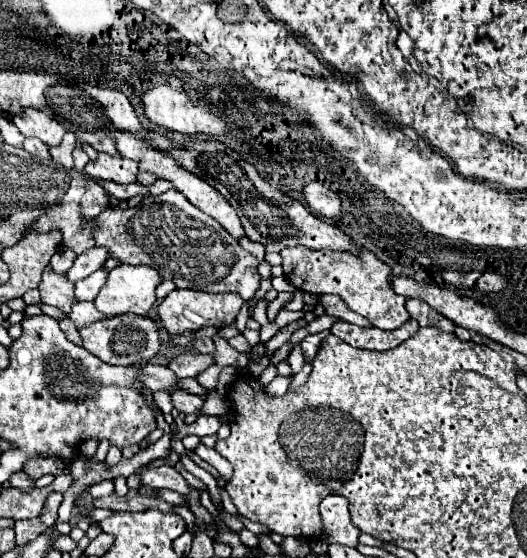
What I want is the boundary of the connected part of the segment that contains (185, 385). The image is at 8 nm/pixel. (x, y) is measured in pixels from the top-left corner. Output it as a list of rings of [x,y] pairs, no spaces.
[[[196,378],[181,379],[176,391],[179,390],[179,388],[199,396],[206,396],[208,394],[208,391],[197,382]]]

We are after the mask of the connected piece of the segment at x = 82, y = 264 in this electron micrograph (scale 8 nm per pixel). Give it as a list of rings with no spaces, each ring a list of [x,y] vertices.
[[[92,247],[92,249],[88,249],[88,251],[84,251],[82,255],[76,257],[74,265],[66,273],[66,279],[72,281],[72,283],[76,283],[78,279],[84,279],[84,277],[92,275],[94,271],[98,271],[104,265],[106,259],[108,259],[108,251],[106,249]]]

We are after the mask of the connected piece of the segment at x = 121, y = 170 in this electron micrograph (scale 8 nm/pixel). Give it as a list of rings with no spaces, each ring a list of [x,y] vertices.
[[[100,153],[96,161],[90,161],[84,167],[84,173],[94,179],[112,179],[118,183],[136,183],[138,165],[126,157],[112,157],[108,153]]]

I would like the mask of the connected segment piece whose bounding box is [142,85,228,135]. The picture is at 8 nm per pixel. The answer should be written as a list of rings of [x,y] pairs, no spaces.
[[[158,85],[142,95],[146,115],[162,129],[180,131],[184,135],[220,135],[228,131],[228,125],[206,113],[200,107],[194,107],[184,91],[176,91],[168,85]]]

